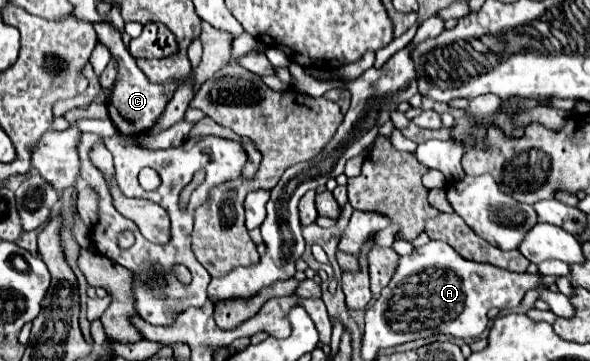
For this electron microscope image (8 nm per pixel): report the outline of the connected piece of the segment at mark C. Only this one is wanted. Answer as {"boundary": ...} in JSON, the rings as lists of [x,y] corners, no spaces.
{"boundary":[[[100,20],[100,22],[94,22],[94,30],[98,34],[98,40],[110,48],[112,56],[118,60],[120,68],[118,68],[118,84],[116,84],[116,90],[112,92],[112,98],[108,102],[108,112],[110,112],[110,118],[114,122],[114,126],[122,132],[122,134],[140,134],[148,128],[154,126],[156,118],[160,116],[160,112],[164,110],[164,106],[168,104],[168,100],[172,98],[176,86],[154,86],[152,82],[148,82],[148,78],[140,72],[140,68],[136,66],[134,58],[130,56],[130,52],[126,50],[124,42],[122,42],[122,32],[116,30],[112,26],[112,22],[108,20]]]}

